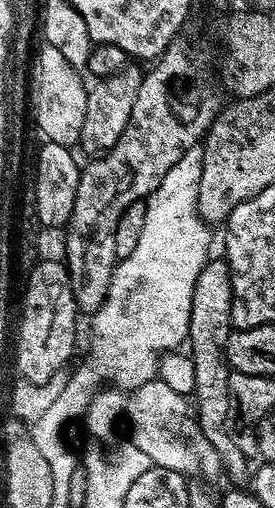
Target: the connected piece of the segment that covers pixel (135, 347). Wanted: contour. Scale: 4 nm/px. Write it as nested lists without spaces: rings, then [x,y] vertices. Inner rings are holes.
[[[200,147],[187,150],[171,170],[167,170],[163,182],[155,186],[155,190],[145,201],[145,217],[143,230],[139,233],[139,242],[135,251],[127,254],[125,260],[118,260],[117,269],[113,272],[111,286],[107,298],[99,311],[92,313],[93,345],[89,348],[89,356],[93,364],[81,364],[77,373],[70,375],[66,382],[65,392],[59,394],[61,408],[57,410],[63,416],[63,431],[69,432],[75,422],[80,421],[89,409],[89,404],[98,392],[106,386],[118,390],[132,390],[147,382],[158,379],[159,358],[180,349],[189,339],[189,323],[191,322],[191,296],[195,294],[195,282],[203,270],[203,266],[211,259],[209,253],[210,225],[197,210],[199,198],[199,178],[203,174],[203,154]]]

